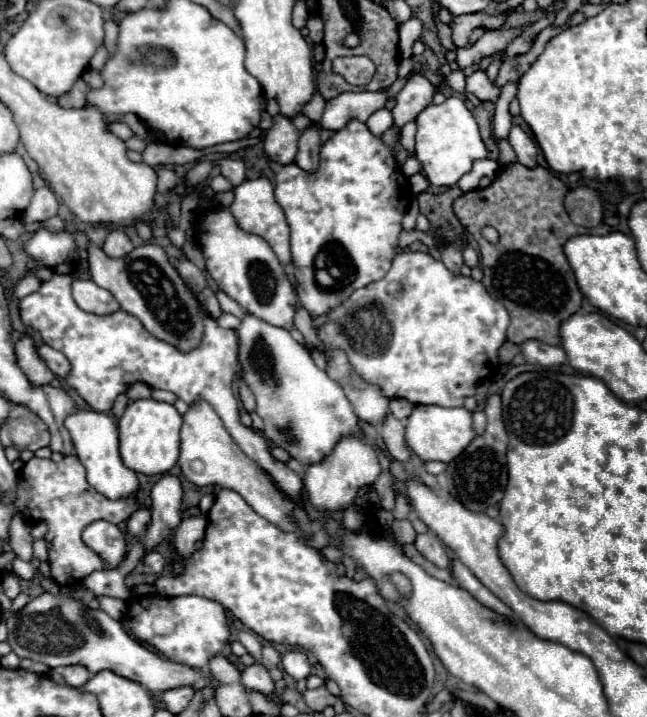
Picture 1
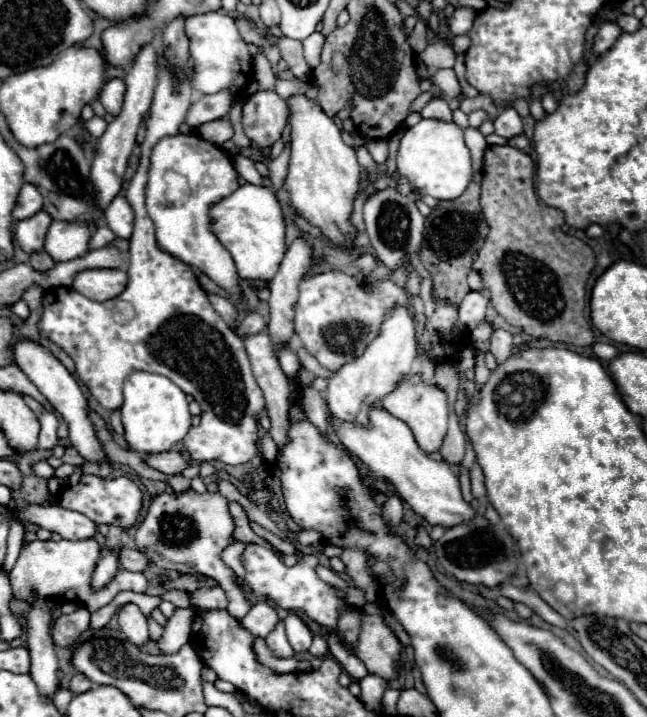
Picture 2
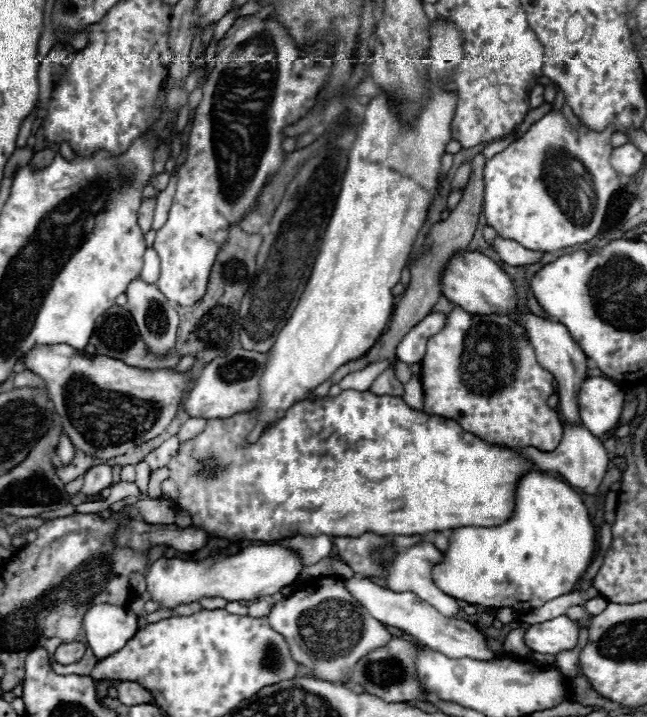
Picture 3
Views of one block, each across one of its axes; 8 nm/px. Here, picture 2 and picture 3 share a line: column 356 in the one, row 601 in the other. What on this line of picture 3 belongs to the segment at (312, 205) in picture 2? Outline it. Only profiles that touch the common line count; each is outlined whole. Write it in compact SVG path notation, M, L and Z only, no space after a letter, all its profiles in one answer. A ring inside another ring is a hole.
M255 544L240 550L232 558L216 560L214 564L186 562L180 558L160 558L146 572L146 588L152 600L160 602L160 608L174 608L178 604L196 602L202 596L218 596L228 602L234 600L256 600L260 596L270 596L280 592L280 588L290 586L300 570L304 568L298 552L284 548L280 544Z

